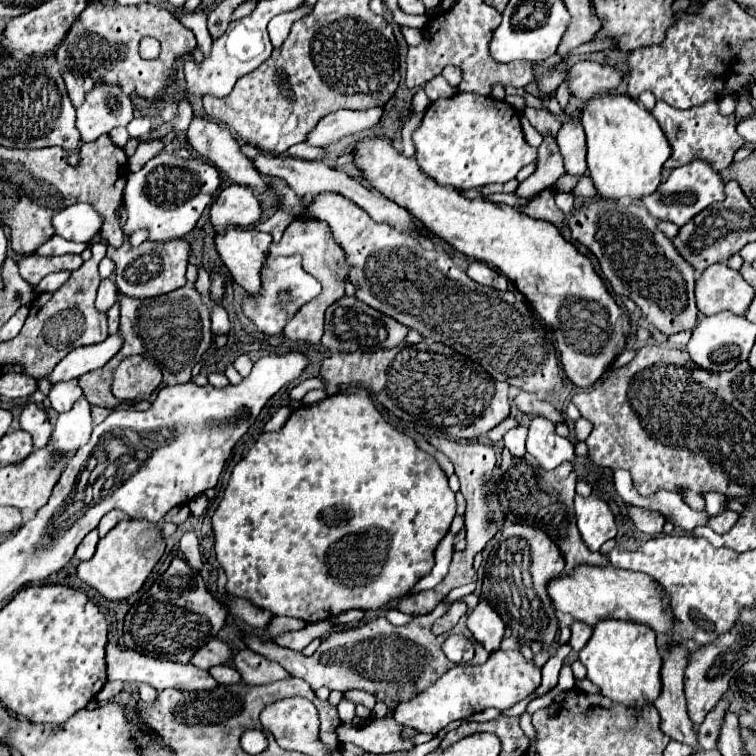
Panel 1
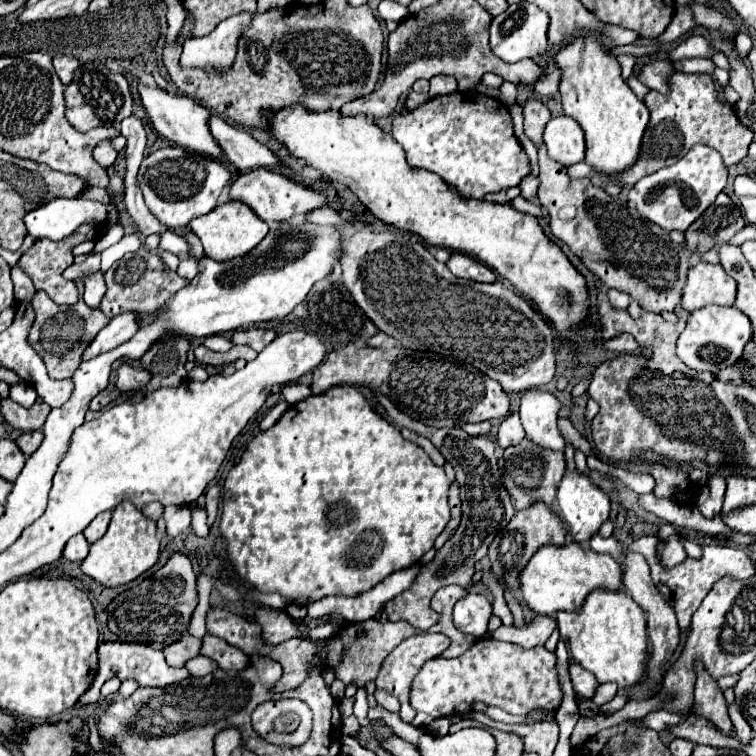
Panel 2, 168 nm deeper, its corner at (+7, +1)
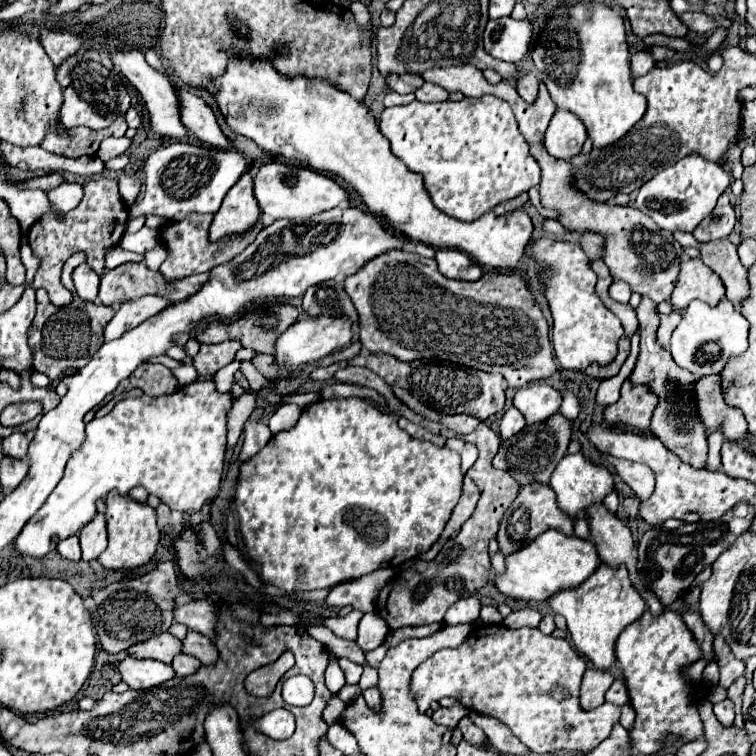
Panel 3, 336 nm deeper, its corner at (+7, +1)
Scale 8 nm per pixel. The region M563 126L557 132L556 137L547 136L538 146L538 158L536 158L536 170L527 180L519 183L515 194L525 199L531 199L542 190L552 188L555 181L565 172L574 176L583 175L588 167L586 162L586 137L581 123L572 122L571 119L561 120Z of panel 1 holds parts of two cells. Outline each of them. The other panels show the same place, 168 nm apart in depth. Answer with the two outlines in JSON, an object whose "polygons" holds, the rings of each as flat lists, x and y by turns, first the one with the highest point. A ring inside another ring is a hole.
{"polygons":[[[571,119,561,121,563,126,555,139,564,161,564,168,567,174,580,177,588,169,584,128,581,123,572,122]],[[551,136,543,138,538,146,536,170,527,180,519,183,515,194,525,199,531,199,542,190,552,188,555,181,565,174,564,161,561,157,556,139]]]}

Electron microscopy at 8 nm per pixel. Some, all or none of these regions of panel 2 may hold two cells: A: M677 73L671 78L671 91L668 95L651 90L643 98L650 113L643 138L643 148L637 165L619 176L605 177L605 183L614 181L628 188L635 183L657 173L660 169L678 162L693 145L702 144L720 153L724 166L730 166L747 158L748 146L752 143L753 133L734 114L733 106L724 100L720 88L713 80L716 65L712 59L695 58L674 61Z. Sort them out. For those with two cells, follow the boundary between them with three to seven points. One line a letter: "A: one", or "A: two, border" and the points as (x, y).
A: two, border (677, 72), (693, 73), (698, 71), (709, 73), (712, 76)

